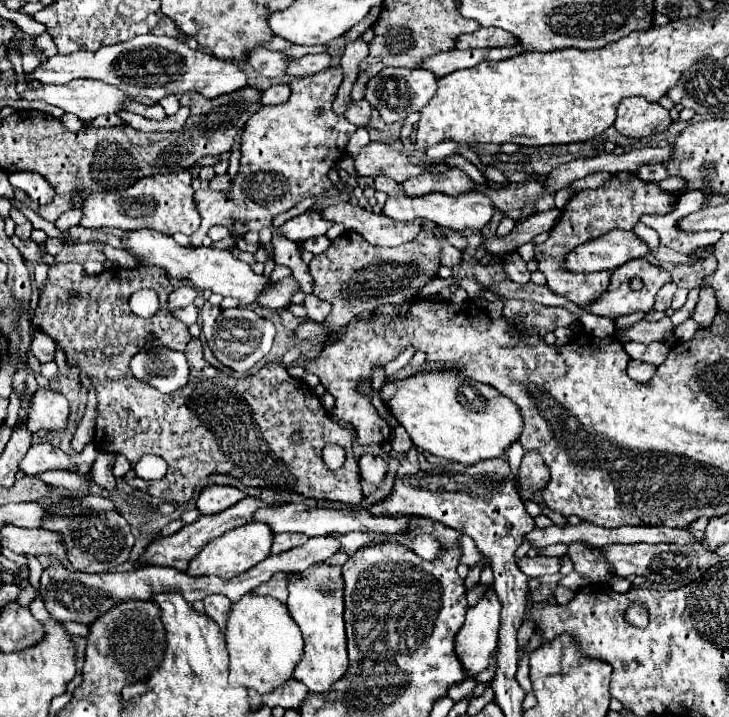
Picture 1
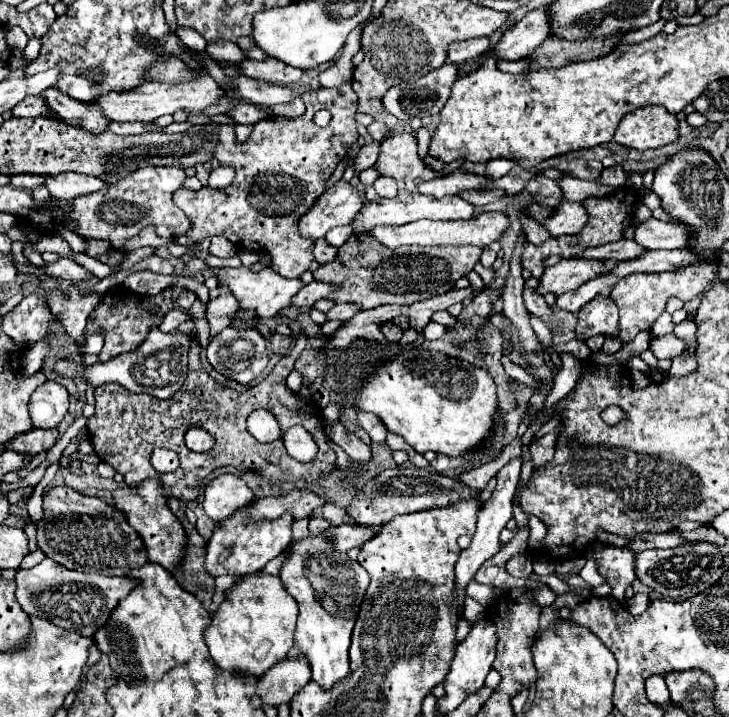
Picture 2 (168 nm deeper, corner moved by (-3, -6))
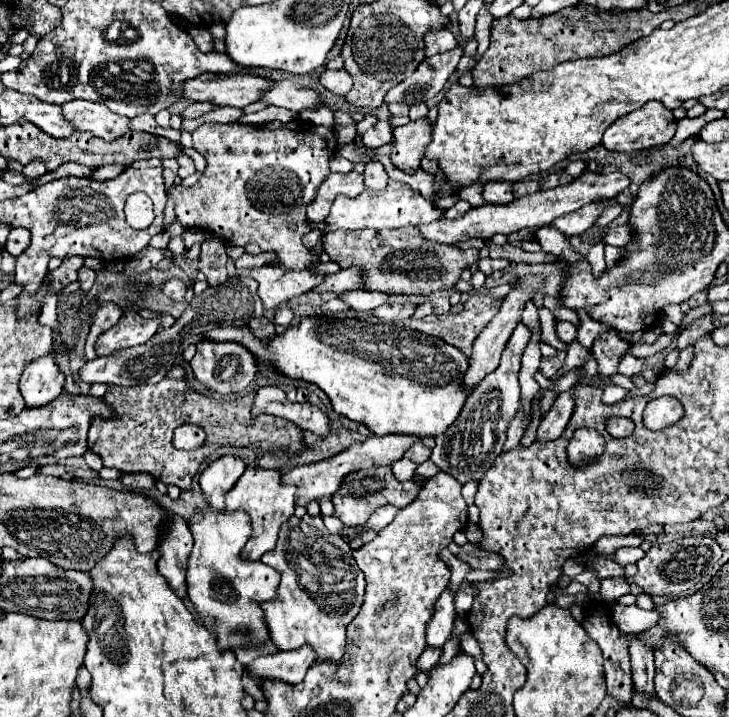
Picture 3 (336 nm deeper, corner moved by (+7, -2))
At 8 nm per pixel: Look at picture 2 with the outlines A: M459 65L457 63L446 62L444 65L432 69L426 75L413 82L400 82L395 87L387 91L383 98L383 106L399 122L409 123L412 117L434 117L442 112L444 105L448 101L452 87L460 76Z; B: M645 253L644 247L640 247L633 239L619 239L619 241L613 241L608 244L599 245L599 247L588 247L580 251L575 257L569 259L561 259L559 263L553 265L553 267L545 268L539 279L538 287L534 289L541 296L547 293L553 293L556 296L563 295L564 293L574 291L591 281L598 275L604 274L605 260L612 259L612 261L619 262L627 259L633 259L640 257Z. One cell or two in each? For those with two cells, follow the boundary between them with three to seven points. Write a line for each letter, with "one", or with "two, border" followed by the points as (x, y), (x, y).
A: one
B: two, border (575, 256), (596, 257), (603, 261)

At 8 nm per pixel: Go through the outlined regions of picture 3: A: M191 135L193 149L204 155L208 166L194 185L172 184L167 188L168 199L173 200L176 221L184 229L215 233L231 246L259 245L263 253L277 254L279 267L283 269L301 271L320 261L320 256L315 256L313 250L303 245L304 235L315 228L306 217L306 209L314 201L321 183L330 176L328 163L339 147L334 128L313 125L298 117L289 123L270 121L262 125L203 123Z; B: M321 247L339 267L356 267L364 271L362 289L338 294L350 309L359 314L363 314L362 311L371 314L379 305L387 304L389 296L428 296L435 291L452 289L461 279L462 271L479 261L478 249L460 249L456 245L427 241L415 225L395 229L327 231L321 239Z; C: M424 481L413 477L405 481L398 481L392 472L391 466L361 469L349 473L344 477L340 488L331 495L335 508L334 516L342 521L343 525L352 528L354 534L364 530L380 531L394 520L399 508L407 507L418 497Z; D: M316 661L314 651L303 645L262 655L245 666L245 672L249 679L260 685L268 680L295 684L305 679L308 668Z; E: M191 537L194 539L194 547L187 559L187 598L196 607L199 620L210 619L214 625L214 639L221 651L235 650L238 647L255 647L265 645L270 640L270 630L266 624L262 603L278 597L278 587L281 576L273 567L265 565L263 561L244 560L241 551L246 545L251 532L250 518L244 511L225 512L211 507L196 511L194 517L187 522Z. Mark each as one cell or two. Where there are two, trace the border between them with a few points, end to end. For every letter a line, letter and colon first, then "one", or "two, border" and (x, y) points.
A: one
B: two, border (362, 288), (377, 290), (389, 295)
C: two, border (398, 508), (390, 504), (382, 505), (363, 525), (351, 527)
D: one
E: one

